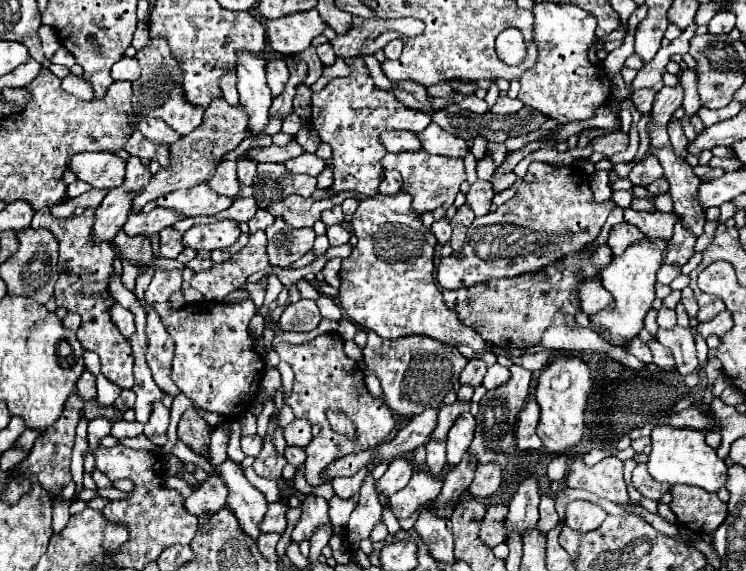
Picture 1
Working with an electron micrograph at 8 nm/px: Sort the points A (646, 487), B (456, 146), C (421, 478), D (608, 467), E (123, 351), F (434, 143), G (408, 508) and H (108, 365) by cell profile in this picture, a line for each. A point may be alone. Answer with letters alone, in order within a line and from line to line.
A
B F
C G
D
E H

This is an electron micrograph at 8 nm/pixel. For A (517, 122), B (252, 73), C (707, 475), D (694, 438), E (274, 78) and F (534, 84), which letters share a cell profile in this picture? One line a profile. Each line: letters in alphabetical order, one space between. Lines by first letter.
A
B
C D
E
F

